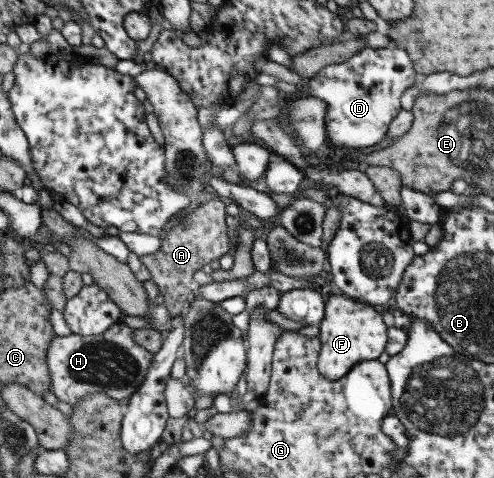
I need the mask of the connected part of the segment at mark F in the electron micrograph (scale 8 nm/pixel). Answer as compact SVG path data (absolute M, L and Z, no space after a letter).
M331 295L324 303L324 313L319 322L316 367L320 375L330 381L344 377L354 363L376 360L384 351L387 327L380 313L370 304L342 295Z

